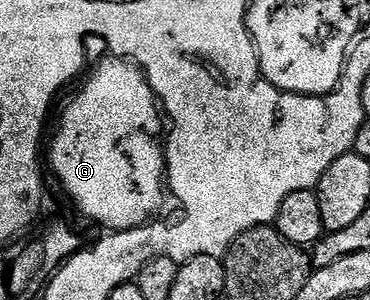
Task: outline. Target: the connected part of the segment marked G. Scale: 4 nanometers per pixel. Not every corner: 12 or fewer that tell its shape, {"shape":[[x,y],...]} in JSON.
{"shape":[[110,58],[51,147],[85,217],[125,231],[165,196],[165,116]]}

